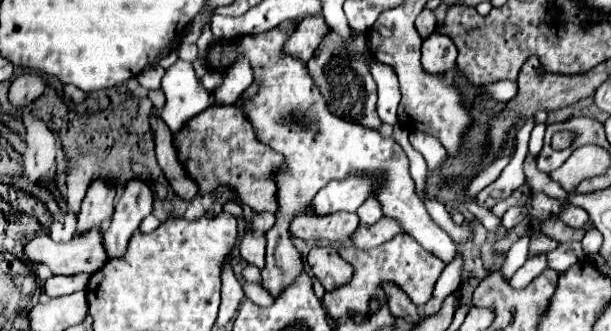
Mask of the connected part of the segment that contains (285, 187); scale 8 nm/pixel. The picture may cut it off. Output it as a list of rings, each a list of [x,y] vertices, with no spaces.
[[[288,19],[268,33],[244,37],[244,43],[240,41],[238,45],[236,41],[216,41],[208,49],[206,57],[208,69],[218,73],[226,73],[236,57],[248,59],[254,71],[254,79],[260,83],[260,87],[258,93],[250,99],[254,101],[254,107],[250,111],[244,109],[246,119],[254,127],[256,139],[270,149],[276,149],[276,153],[282,153],[288,161],[288,173],[280,177],[280,213],[276,213],[278,221],[266,233],[266,267],[262,269],[264,289],[272,297],[278,297],[296,281],[298,275],[304,273],[306,263],[302,261],[302,253],[292,245],[292,239],[288,237],[288,225],[298,211],[312,203],[320,187],[332,179],[346,177],[350,171],[376,173],[380,179],[380,189],[374,197],[382,203],[384,215],[396,219],[402,231],[414,237],[428,253],[440,257],[444,263],[452,263],[458,253],[456,243],[442,227],[430,219],[424,203],[414,193],[412,177],[408,173],[408,157],[402,147],[392,137],[380,135],[376,129],[368,129],[332,115],[320,95],[318,85],[312,81],[306,63],[284,53],[284,41],[290,37],[296,25],[298,21]]]

